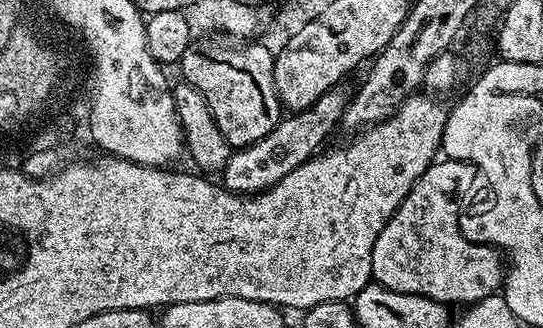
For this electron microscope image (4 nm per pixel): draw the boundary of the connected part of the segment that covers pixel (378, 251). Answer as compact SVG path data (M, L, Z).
M441 158L433 161L418 177L418 181L410 189L410 193L398 205L398 209L390 217L390 221L378 233L378 241L374 241L372 254L372 278L386 289L398 293L410 293L430 297L439 303L451 304L452 290L480 291L478 293L496 293L501 290L506 270L502 255L497 248L487 243L472 243L460 231L460 198L472 191L478 180L478 169L473 163L465 163L462 159Z

